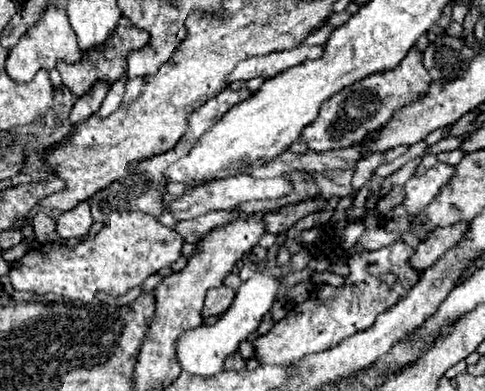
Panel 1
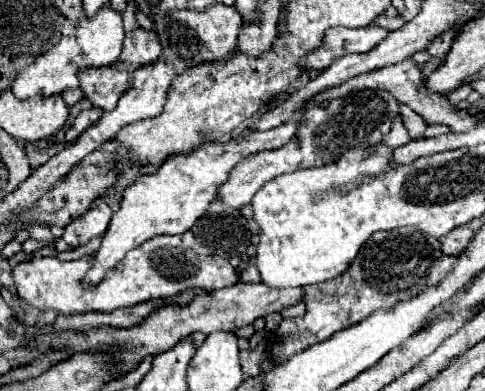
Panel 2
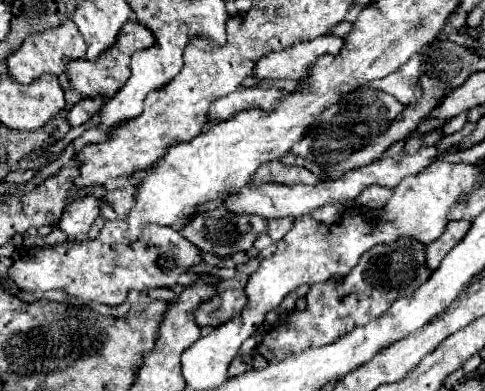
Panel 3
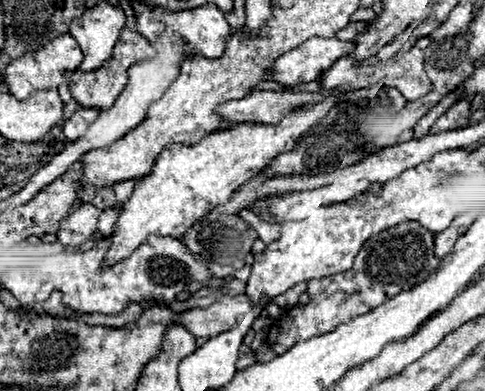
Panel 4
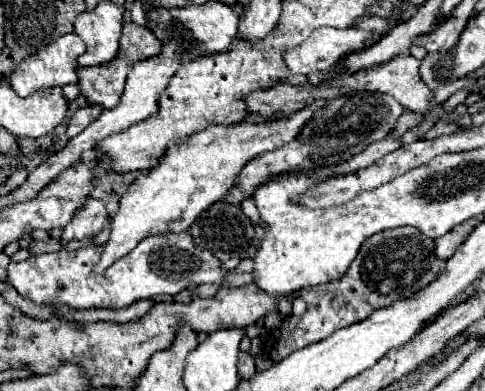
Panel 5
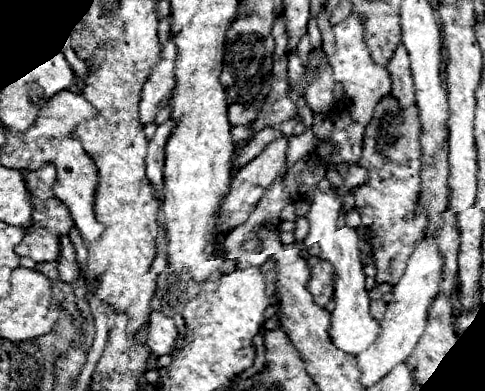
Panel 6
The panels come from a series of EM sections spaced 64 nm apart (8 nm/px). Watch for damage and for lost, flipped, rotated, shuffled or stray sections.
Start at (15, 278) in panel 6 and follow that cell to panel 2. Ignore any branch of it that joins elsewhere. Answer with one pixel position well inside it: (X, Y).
(31, 120)

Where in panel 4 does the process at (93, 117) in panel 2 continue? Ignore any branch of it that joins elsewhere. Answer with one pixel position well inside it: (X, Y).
(76, 127)

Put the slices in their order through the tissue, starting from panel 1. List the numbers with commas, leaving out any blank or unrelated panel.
1, 6, 3, 4, 5, 2

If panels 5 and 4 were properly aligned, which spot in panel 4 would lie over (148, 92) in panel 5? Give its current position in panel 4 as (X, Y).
(145, 100)

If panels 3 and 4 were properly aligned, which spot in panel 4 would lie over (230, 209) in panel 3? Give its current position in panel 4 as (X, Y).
(227, 217)

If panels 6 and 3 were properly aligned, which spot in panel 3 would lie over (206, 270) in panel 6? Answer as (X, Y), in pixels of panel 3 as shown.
(156, 210)

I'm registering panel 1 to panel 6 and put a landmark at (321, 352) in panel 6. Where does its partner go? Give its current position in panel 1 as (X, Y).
(168, 344)

